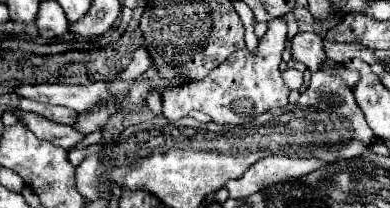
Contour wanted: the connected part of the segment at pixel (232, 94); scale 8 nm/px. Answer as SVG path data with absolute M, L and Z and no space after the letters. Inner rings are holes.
M281 16L269 22L269 30L259 42L257 56L249 54L249 50L237 50L203 80L187 82L183 86L167 90L163 94L163 116L177 120L187 116L191 110L199 110L211 116L211 120L217 124L245 124L253 116L285 106L289 98L289 88L285 86L279 70L285 40L287 40L287 22Z

